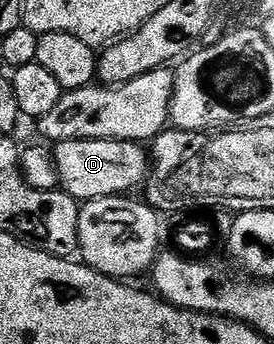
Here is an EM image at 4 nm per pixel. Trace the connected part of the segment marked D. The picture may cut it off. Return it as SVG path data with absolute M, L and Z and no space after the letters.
M74 139L54 144L59 187L77 201L131 193L146 180L149 155L140 144L116 139Z

